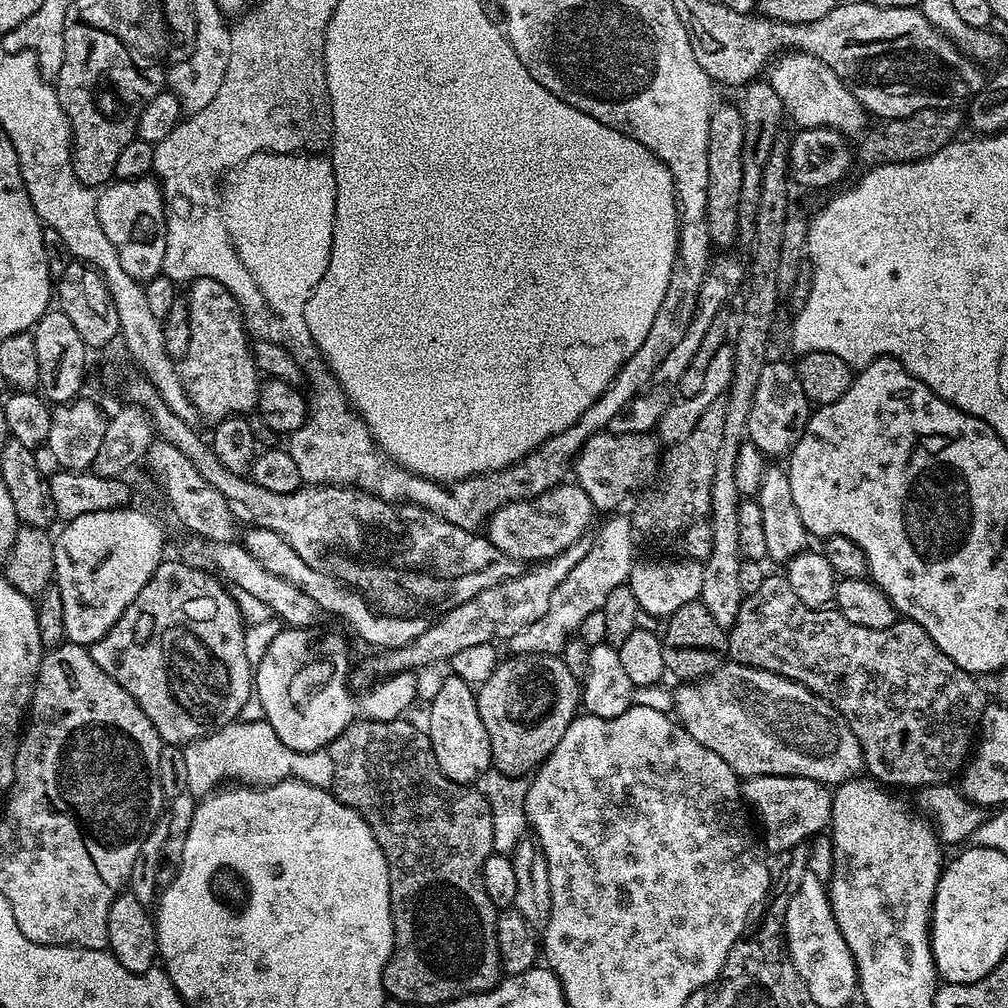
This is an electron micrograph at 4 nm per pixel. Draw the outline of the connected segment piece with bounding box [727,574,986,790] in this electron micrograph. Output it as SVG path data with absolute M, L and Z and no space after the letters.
M768 574L754 594L745 596L738 618L727 634L727 655L735 663L793 680L838 710L850 730L854 730L854 738L858 738L867 775L881 785L901 784L919 790L931 784L947 784L969 759L986 707L984 692L976 681L979 679L946 658L918 622L900 618L882 630L854 626L854 622L846 622L844 615L831 607L806 606L790 590L790 582L783 575Z

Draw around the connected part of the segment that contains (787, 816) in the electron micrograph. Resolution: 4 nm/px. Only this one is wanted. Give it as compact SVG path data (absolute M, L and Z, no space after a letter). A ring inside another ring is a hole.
M753 776L742 784L742 796L756 811L755 819L760 819L762 840L769 853L775 854L795 844L811 841L812 837L823 833L832 818L832 792L825 785L801 776Z

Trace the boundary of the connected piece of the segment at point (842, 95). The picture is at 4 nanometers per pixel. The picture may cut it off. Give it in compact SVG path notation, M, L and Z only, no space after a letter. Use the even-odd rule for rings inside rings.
M785 51L767 69L766 79L774 86L774 90L778 90L778 98L782 98L785 113L794 123L804 127L801 129L824 129L836 134L849 134L848 132L856 131L859 133L865 127L864 107L857 102L854 94L850 94L842 78L838 78L838 74L834 74L834 70L826 66L826 62L809 56L807 52Z

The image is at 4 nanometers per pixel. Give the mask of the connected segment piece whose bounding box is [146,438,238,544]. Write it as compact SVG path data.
M159 438L153 439L148 448L147 464L149 470L156 475L173 514L193 532L193 537L216 544L229 543L235 537L232 535L238 529L238 524L232 518L230 506L226 506L226 498L222 498L222 494L218 494L218 490L214 490L214 486L210 486L206 478L198 474L198 470L194 470L194 462L190 462L190 458L186 458L178 446L170 446L170 442Z

